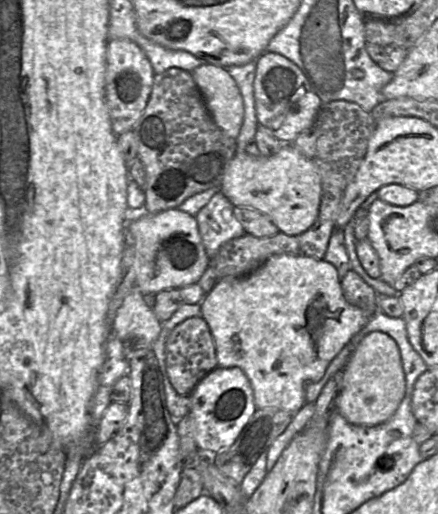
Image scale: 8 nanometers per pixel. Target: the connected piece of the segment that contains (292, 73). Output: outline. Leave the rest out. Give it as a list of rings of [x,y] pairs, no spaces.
[[[264,52],[256,60],[254,99],[258,124],[265,126],[274,137],[284,143],[292,143],[300,133],[313,126],[323,105],[312,91],[302,70],[291,60],[273,52]]]

